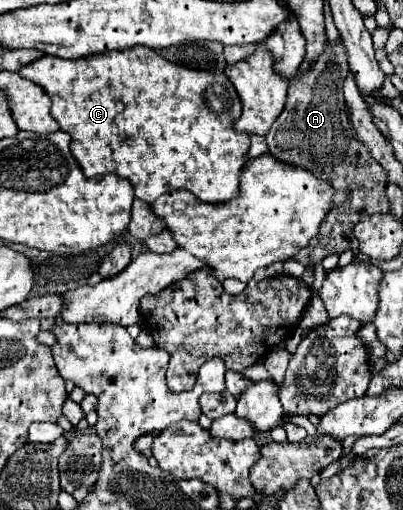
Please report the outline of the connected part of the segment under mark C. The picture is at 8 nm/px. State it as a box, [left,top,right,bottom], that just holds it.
[18,47,250,203]

